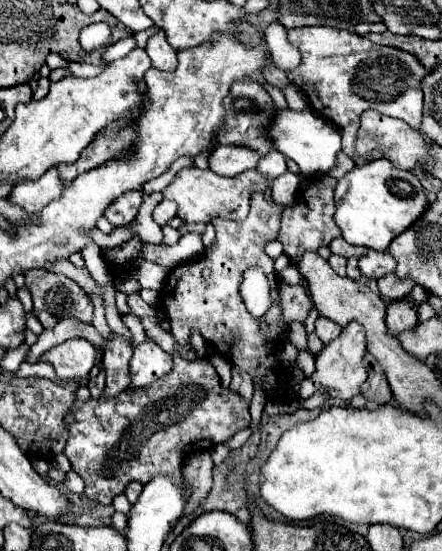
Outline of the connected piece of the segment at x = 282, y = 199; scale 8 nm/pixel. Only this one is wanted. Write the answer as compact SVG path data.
M285 171L283 175L279 175L273 183L271 183L271 195L277 203L283 203L283 205L291 205L295 201L295 191L299 187L299 181L301 181L301 175L297 173L291 173L291 171Z

